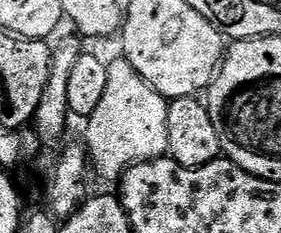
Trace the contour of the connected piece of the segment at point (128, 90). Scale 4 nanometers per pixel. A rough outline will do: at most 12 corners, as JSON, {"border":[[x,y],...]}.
{"border":[[128,59],[108,62],[86,119],[91,165],[113,184],[168,153],[169,99]]}

